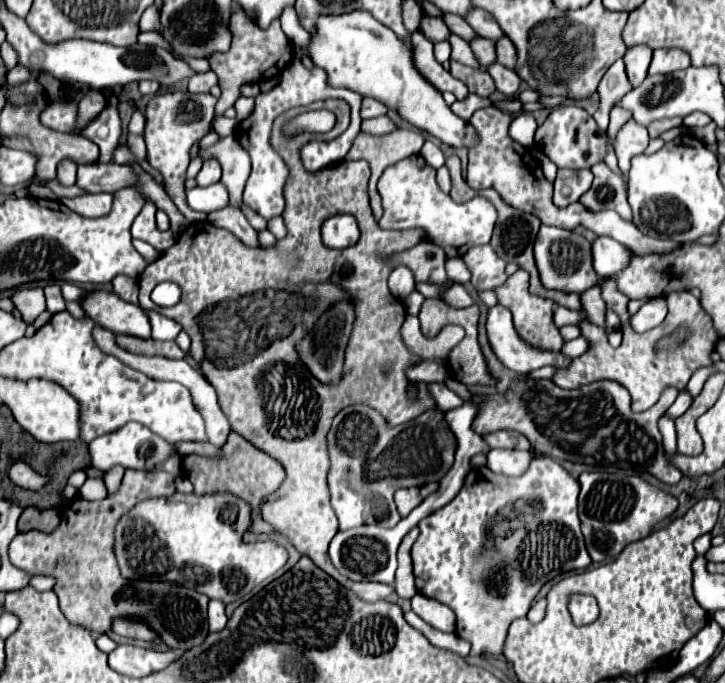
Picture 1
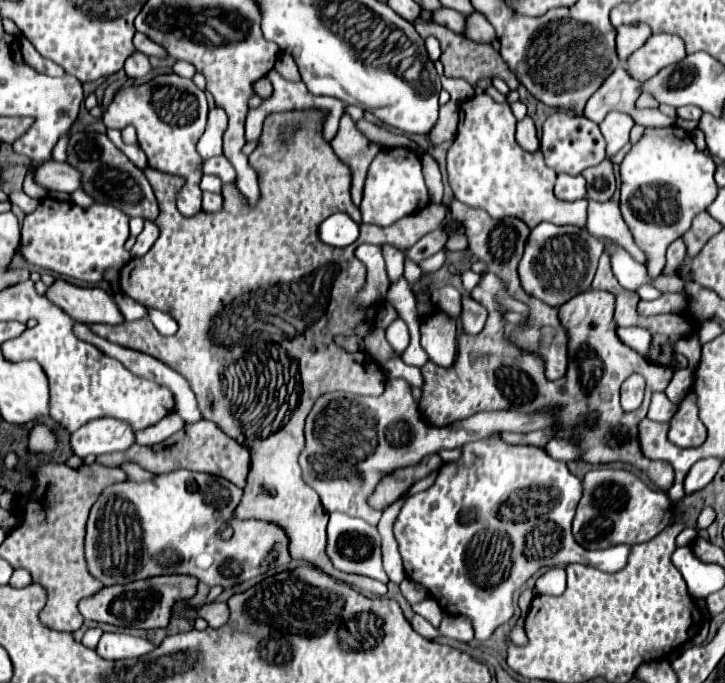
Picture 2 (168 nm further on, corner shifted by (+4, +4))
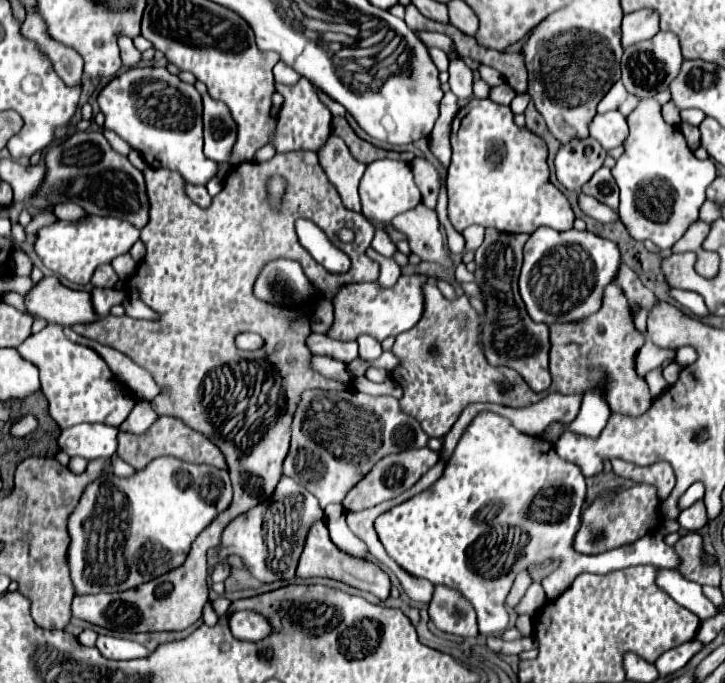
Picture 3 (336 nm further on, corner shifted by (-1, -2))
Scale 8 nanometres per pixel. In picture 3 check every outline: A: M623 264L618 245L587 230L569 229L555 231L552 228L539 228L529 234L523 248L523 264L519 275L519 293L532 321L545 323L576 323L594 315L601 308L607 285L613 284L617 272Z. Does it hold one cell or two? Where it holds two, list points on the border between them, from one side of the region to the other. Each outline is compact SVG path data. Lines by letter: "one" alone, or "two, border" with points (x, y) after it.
A: one

